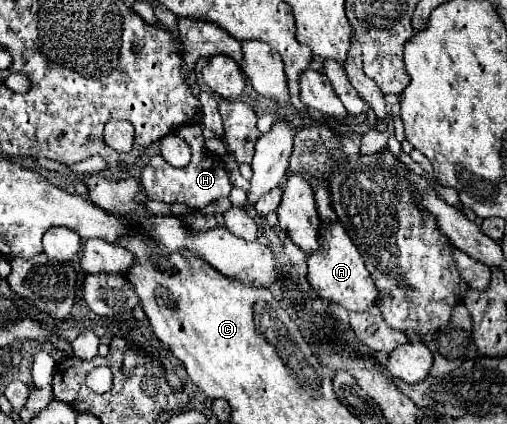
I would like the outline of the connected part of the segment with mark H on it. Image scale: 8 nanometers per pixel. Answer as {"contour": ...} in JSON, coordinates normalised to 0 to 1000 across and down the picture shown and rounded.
{"contour":[[[381,290],[381,295],[369,295],[369,314],[381,314],[381,328],[396,328],[396,342],[385,342],[381,347],[396,347],[396,361],[385,356],[377,384],[361,399],[345,399],[337,394],[325,375],[318,375],[318,366],[306,366],[298,370],[298,380],[286,389],[282,408],[278,408],[278,446],[282,455],[302,469],[302,474],[325,474],[325,479],[361,479],[377,493],[404,493],[408,483],[416,483],[420,474],[428,474],[432,465],[448,465],[452,450],[460,446],[460,436],[452,432],[452,408],[440,389],[440,380],[428,370],[428,366],[416,366],[408,351],[404,351],[404,328],[396,318],[396,295],[393,290]]]}

